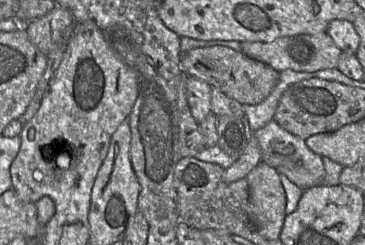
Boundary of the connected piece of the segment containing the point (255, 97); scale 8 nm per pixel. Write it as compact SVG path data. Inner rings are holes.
M212 45L195 47L183 53L180 59L181 70L220 89L241 104L258 104L273 90L279 80L279 71L265 62L247 56L231 47Z

